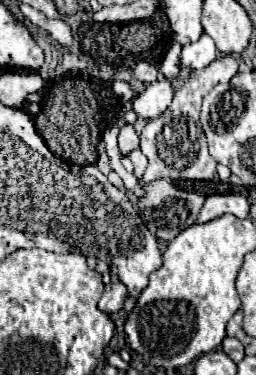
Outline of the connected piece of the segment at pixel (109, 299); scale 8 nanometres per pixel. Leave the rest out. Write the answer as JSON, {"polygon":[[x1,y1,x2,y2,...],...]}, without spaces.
{"polygon":[[112,278,112,282,104,288,104,294,98,302,98,308,106,314,116,314,118,310,122,310,126,296,128,296,126,286,118,278]]}

